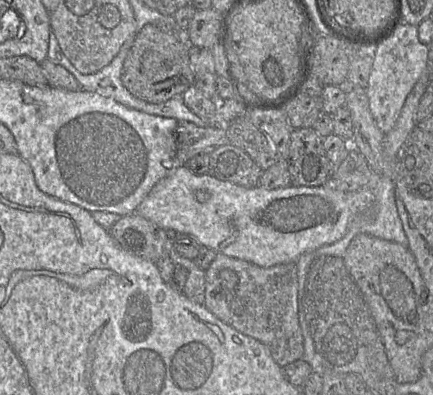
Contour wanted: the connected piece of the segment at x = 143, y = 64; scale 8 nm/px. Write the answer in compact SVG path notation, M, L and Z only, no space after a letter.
M146 24L138 30L121 70L123 86L136 98L160 104L194 85L189 43L184 43L164 24Z

